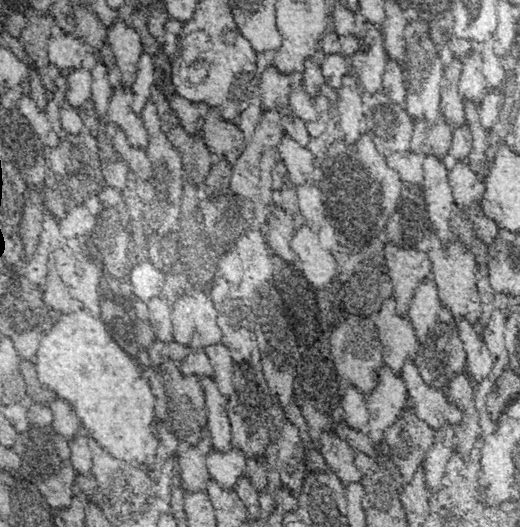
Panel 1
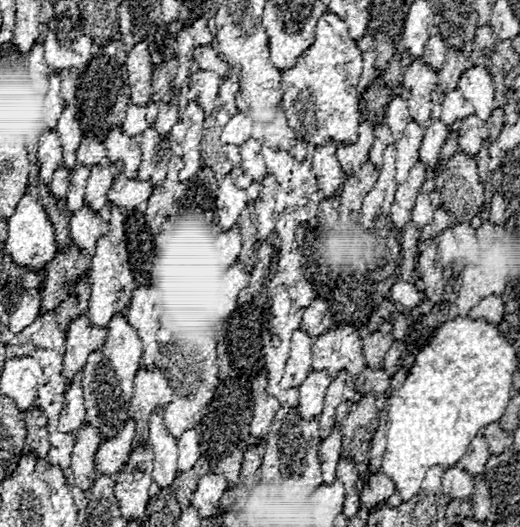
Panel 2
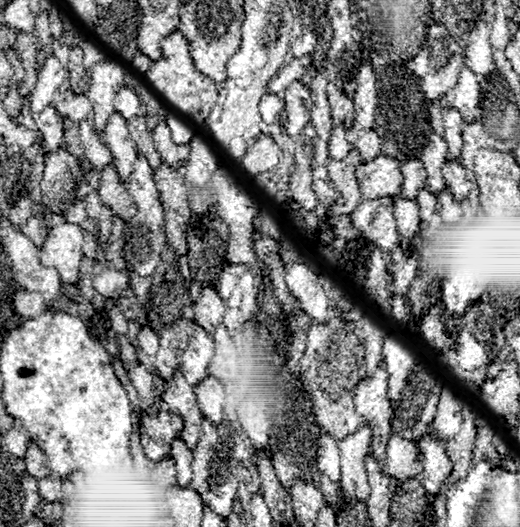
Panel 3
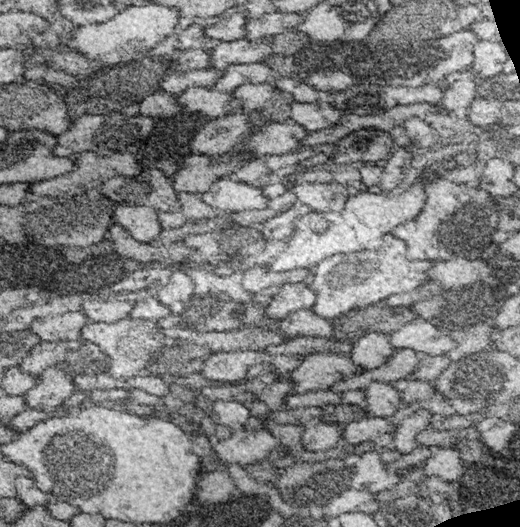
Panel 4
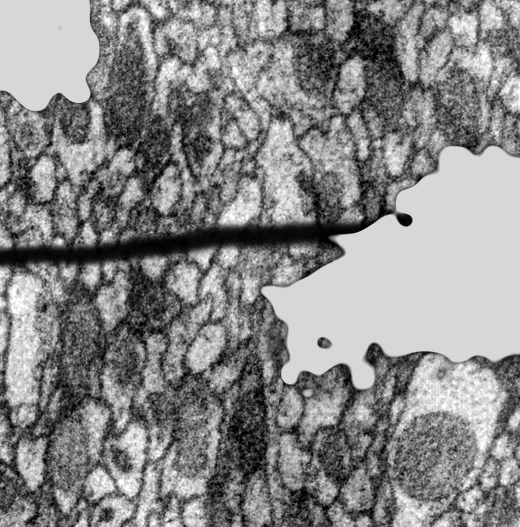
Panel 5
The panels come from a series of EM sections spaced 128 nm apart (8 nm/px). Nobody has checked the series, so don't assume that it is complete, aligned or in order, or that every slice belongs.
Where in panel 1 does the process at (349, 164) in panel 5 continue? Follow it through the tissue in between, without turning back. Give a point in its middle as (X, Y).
(220, 70)

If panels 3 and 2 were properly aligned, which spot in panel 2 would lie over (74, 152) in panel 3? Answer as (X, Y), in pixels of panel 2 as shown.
(448, 175)

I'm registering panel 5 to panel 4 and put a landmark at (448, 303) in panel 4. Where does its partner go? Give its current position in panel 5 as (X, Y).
(380, 88)

